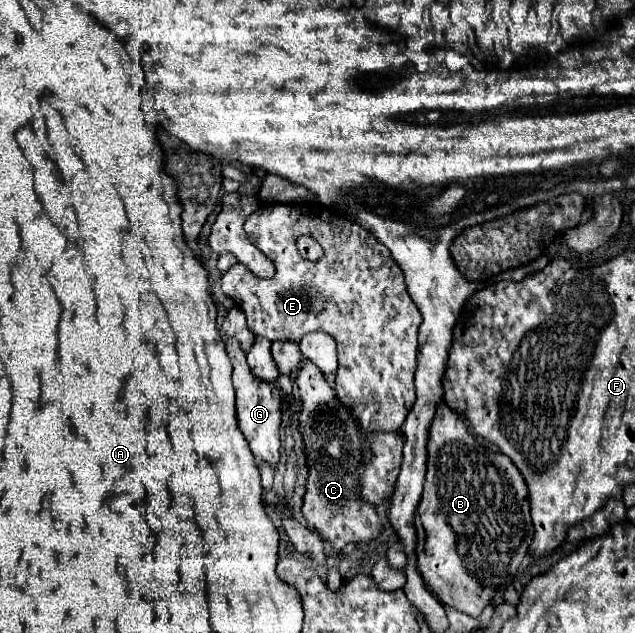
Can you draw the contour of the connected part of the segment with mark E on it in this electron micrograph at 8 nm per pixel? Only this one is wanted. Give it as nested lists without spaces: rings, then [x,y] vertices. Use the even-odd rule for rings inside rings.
[[[265,203],[245,219],[245,231],[250,241],[275,263],[275,277],[255,279],[253,275],[249,275],[245,265],[237,263],[231,271],[223,273],[223,293],[229,295],[245,313],[249,329],[259,337],[267,337],[269,341],[297,343],[309,331],[329,333],[337,341],[339,351],[335,391],[341,403],[355,413],[365,433],[399,431],[415,401],[413,375],[417,367],[417,329],[421,325],[421,315],[405,289],[403,271],[395,263],[387,247],[373,237],[373,233],[369,233],[355,221],[341,217],[333,209],[315,203],[293,205],[293,209],[279,209],[279,205],[293,203]],[[301,235],[309,235],[319,243],[323,243],[325,239],[325,245],[321,245],[323,257],[319,261],[305,261],[301,255],[297,255],[295,243]]]

